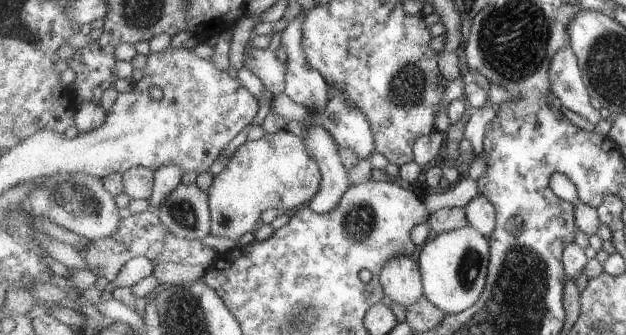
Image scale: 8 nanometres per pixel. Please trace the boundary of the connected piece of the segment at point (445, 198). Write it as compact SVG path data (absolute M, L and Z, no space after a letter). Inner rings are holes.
M469 177L462 180L452 189L439 190L433 194L425 195L422 200L425 208L429 210L429 215L437 210L450 207L467 208L471 202L479 196L479 186Z

